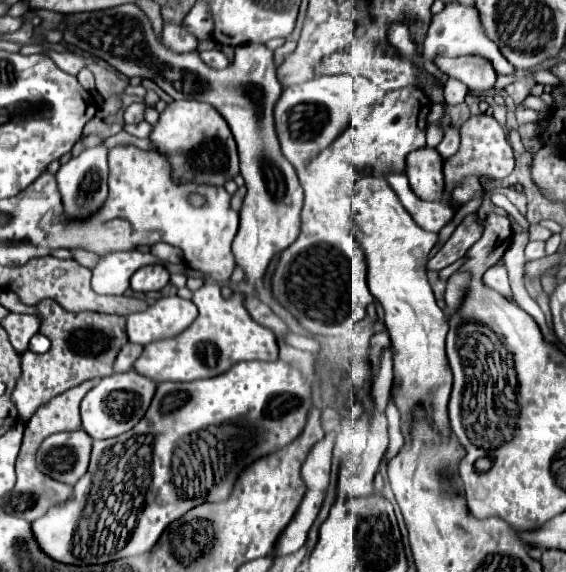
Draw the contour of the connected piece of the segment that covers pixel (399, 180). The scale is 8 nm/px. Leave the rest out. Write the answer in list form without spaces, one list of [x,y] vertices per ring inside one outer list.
[[[388,174],[388,182],[396,190],[404,208],[412,214],[412,218],[424,230],[440,232],[454,218],[454,210],[448,206],[448,202],[422,202],[422,200],[418,200],[418,196],[410,190],[408,178],[404,174]]]

